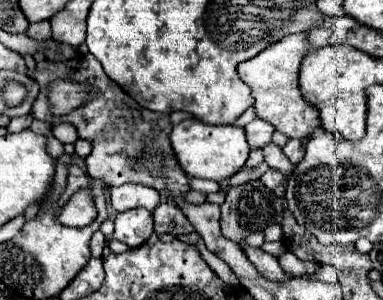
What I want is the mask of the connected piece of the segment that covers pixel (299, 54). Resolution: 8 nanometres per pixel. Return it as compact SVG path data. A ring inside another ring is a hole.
M307 33L289 35L289 37L281 39L279 43L273 43L273 47L261 51L261 55L255 55L253 59L243 61L237 67L239 77L253 91L255 117L265 119L267 123L271 123L275 127L275 131L287 135L289 139L311 137L313 131L321 127L317 111L299 93L299 65L309 51L309 43L307 43L305 35Z

